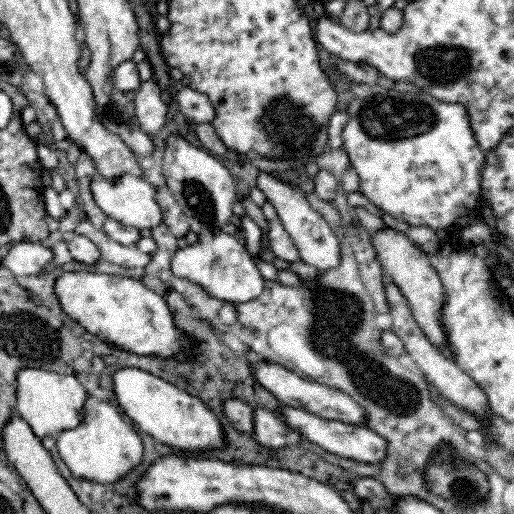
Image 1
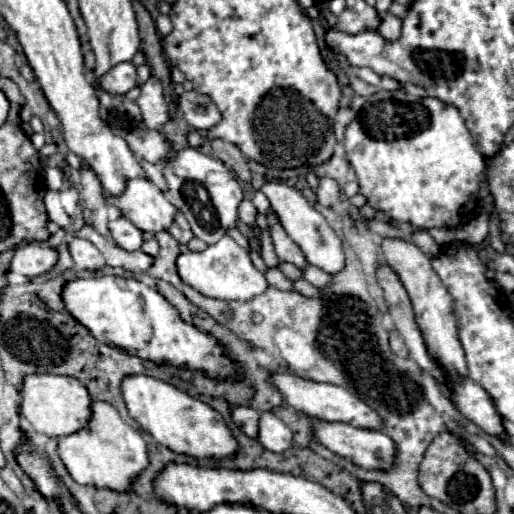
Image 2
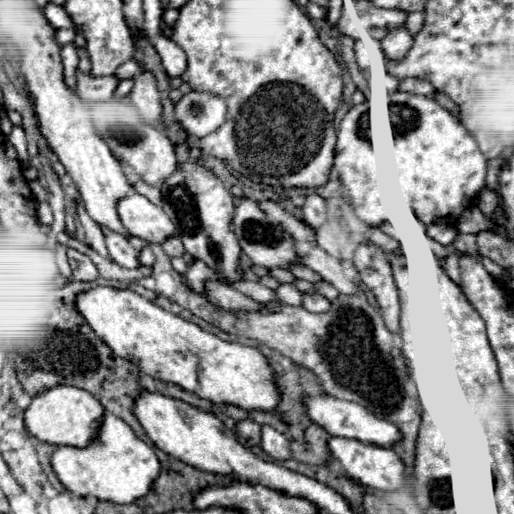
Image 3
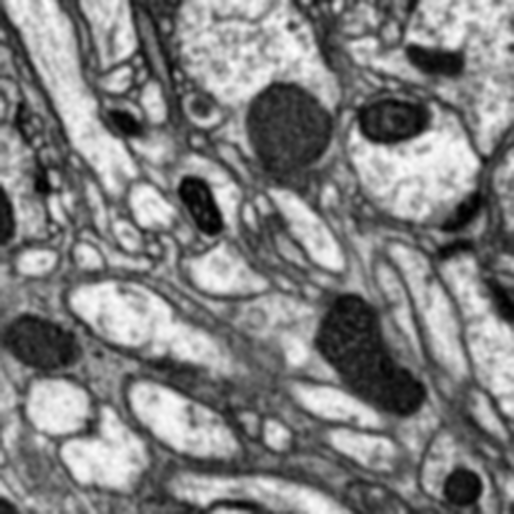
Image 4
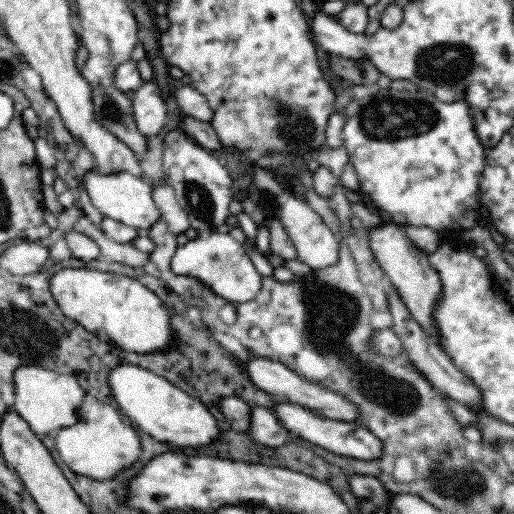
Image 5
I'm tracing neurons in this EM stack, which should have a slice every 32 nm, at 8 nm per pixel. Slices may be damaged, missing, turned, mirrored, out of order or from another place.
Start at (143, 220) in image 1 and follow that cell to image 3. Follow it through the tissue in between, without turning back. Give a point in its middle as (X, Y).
(140, 217)

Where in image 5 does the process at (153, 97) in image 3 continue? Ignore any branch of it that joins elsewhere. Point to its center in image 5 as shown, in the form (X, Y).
(150, 110)

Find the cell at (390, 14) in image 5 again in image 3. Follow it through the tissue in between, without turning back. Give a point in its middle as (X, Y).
(396, 45)

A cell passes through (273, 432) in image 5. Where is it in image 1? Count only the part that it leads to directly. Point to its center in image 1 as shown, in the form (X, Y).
(272, 432)

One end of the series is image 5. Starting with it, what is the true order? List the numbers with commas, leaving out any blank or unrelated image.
5, 1, 2, 4, 3

